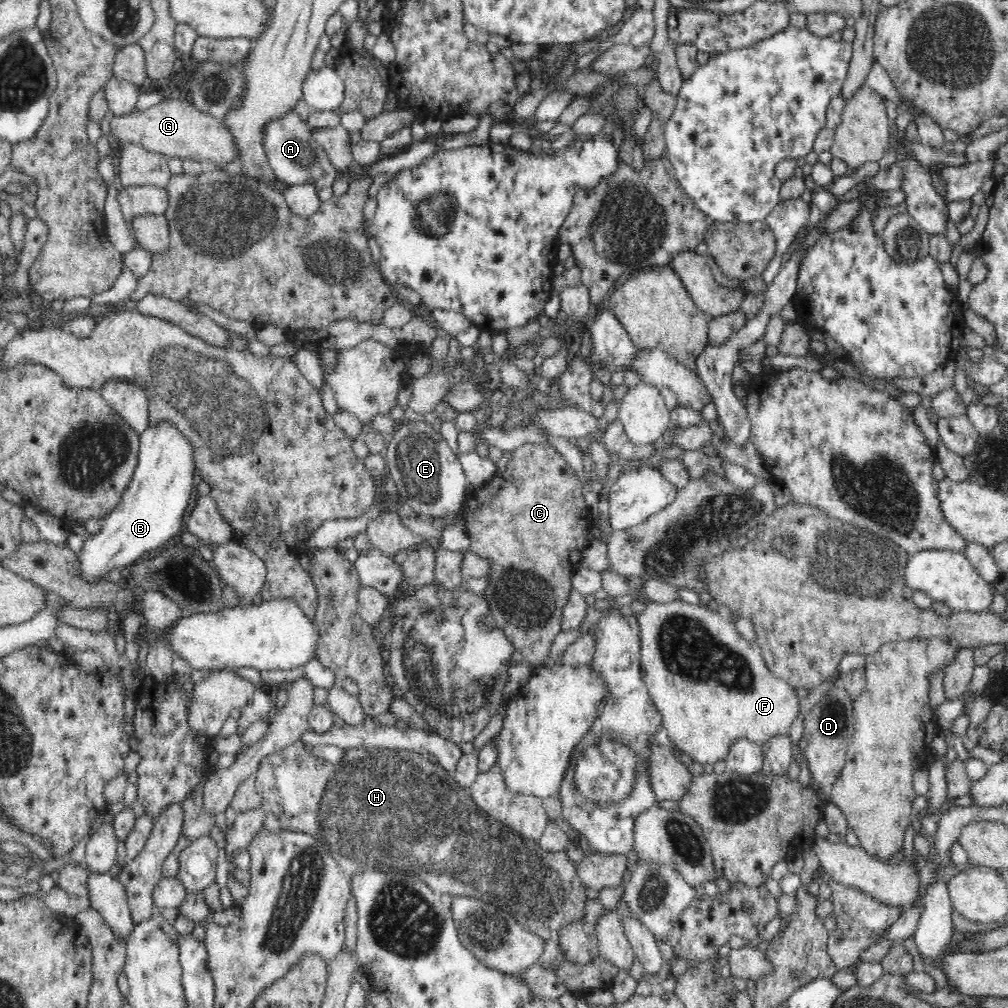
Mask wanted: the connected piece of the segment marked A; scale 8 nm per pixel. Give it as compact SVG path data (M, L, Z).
M288 111L286 115L271 120L263 127L263 150L266 152L267 162L278 176L278 182L286 186L308 184L319 192L324 187L333 186L339 170L333 167L322 146L317 144L311 129L296 111Z

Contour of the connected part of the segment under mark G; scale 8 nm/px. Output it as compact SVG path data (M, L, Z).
M168 99L145 110L134 108L124 115L114 115L110 121L111 140L118 146L137 144L152 153L160 153L168 158L210 161L228 164L237 161L237 144L224 120L214 118L192 106L185 99Z

